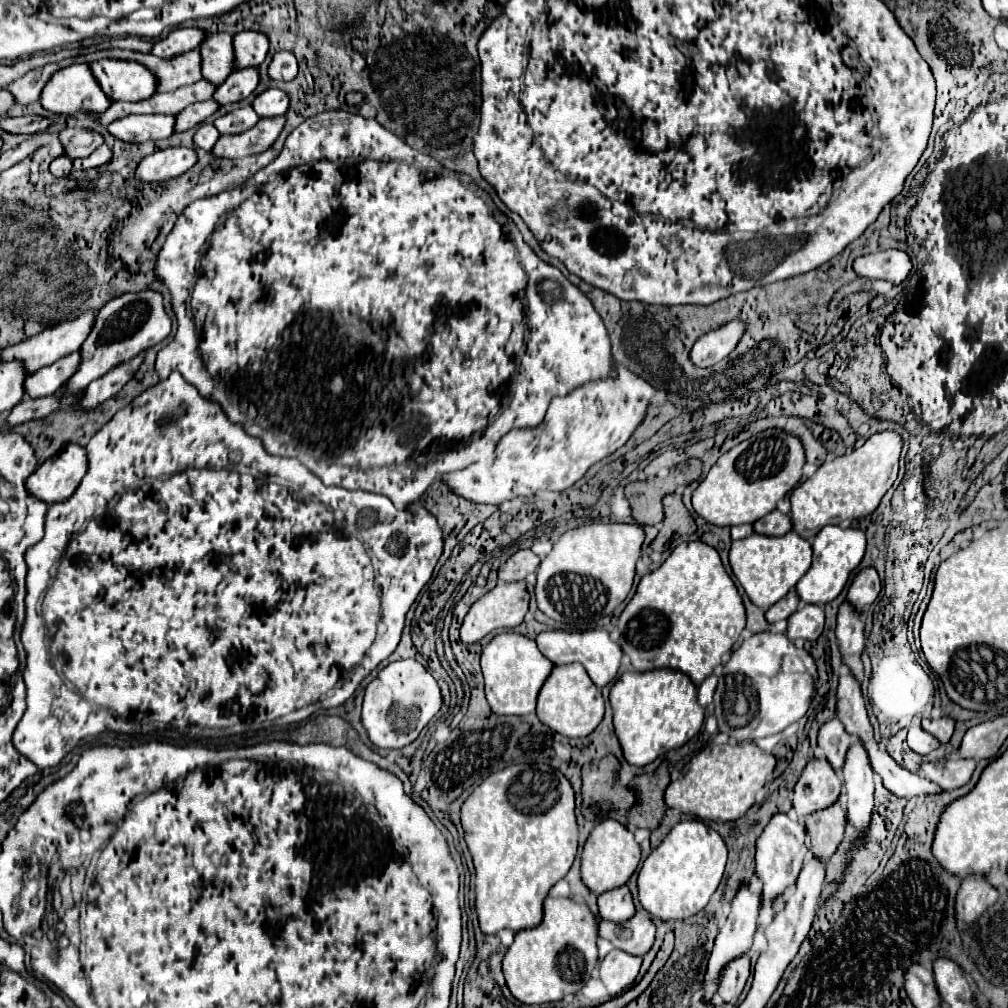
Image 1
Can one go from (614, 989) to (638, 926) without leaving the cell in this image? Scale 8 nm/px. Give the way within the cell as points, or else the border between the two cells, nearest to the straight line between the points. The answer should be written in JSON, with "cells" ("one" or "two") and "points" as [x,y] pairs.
{"cells":"two","points":[[615,947],[619,948],[621,951],[628,952],[629,955],[636,955],[642,957]]}

